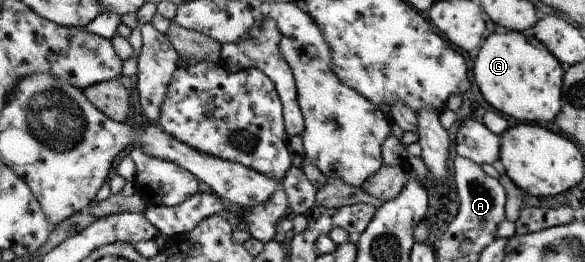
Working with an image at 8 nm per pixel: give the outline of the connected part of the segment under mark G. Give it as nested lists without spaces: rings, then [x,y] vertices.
[[[522,32],[488,34],[481,51],[474,57],[473,79],[479,86],[485,101],[505,115],[517,119],[521,123],[538,124],[549,123],[557,118],[562,109],[562,86],[565,67],[551,56],[551,53],[534,36],[526,37]]]

